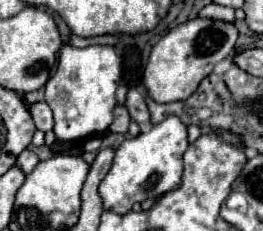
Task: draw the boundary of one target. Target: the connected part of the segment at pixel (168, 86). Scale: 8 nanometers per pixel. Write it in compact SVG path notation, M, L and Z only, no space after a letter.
M193 18L175 26L151 50L149 62L143 72L143 84L147 88L147 94L155 102L187 100L197 90L199 82L211 74L213 66L233 52L237 36L239 32L235 24L223 20Z

